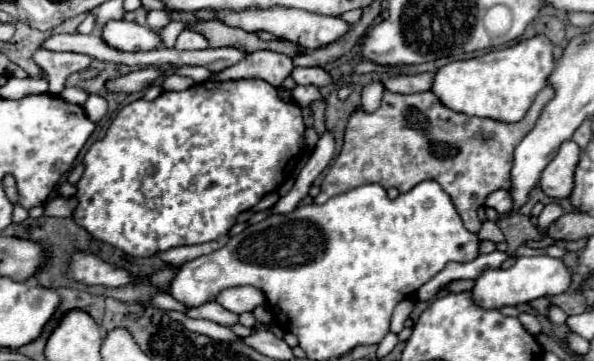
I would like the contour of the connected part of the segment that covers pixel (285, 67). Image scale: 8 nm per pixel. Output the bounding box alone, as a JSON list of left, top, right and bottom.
[211,51,294,87]

